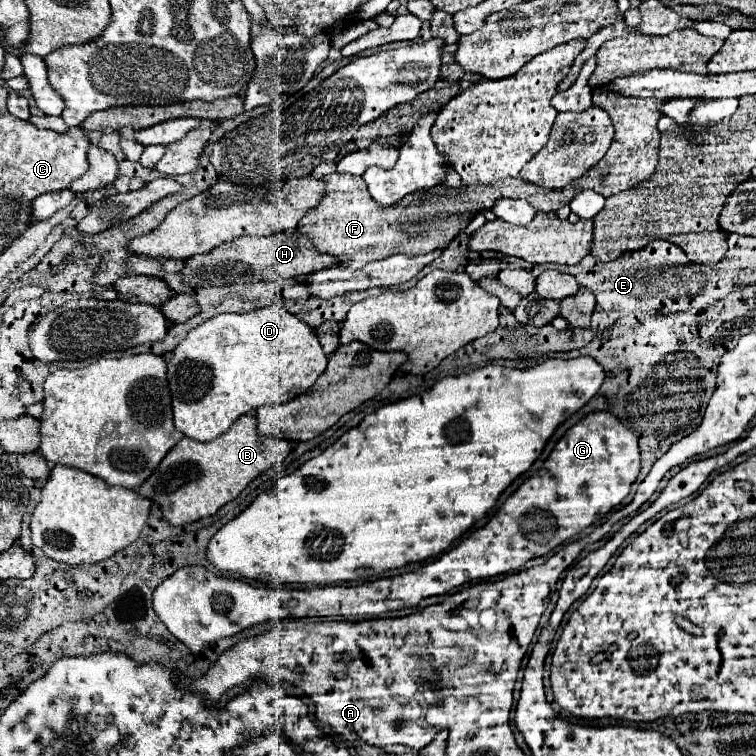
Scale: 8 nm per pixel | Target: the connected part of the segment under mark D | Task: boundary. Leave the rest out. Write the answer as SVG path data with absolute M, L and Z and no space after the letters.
M267 306L245 314L221 314L189 330L187 338L169 354L167 382L175 428L197 442L209 442L229 430L229 426L249 410L263 404L285 404L307 392L319 374L327 368L327 356L321 350L317 334L283 306Z

